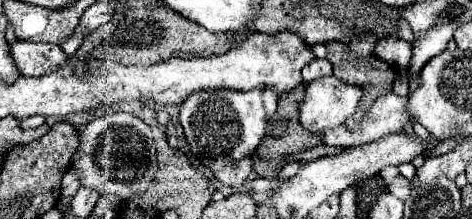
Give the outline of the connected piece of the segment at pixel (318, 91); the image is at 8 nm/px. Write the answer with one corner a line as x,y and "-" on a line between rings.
335,75
321,77
307,87
299,111
299,121
311,133
333,129
355,115
361,97
361,87
349,85

